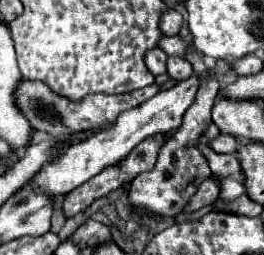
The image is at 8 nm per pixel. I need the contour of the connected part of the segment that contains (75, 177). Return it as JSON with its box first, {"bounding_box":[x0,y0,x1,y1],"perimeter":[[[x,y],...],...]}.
{"bounding_box":[35,74,201,194],"perimeter":[[[193,74],[187,80],[177,82],[173,88],[159,92],[157,96],[153,96],[151,100],[143,102],[141,106],[133,108],[133,110],[125,110],[119,120],[107,128],[101,130],[97,134],[93,134],[91,138],[77,142],[73,146],[69,146],[61,158],[53,164],[45,164],[37,174],[35,174],[35,188],[49,192],[49,194],[67,194],[73,188],[77,188],[79,184],[87,182],[89,178],[93,178],[95,174],[99,174],[103,168],[117,164],[119,160],[123,160],[139,142],[143,142],[149,136],[155,136],[159,132],[171,132],[177,130],[181,126],[181,118],[185,114],[185,110],[193,104],[195,94],[199,90],[199,82],[201,76]]]}

